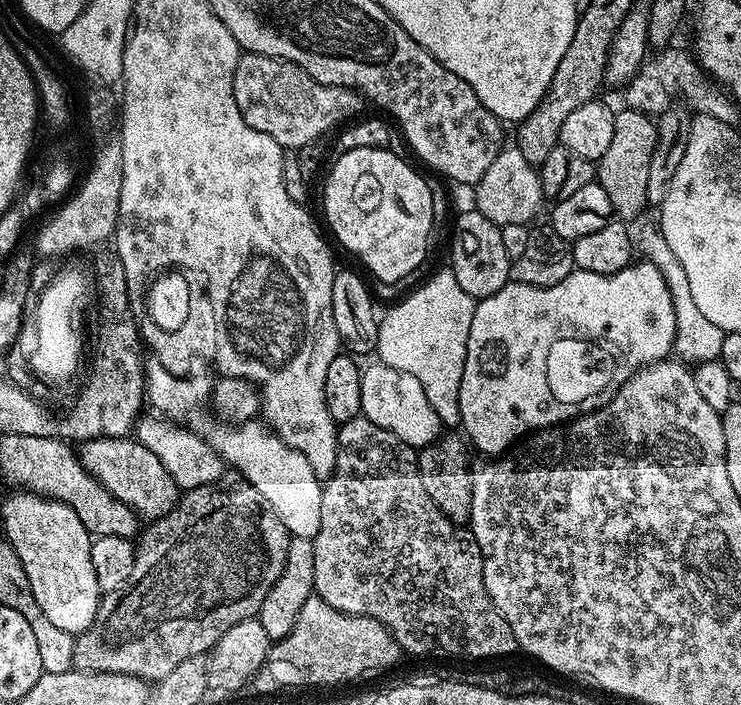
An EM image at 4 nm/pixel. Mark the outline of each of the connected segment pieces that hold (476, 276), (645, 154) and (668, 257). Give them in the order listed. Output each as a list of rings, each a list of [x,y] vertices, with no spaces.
[[[478,211],[464,212],[456,220],[456,229],[452,232],[452,264],[450,270],[458,278],[458,286],[466,290],[473,300],[479,302],[490,294],[498,294],[510,283],[512,261],[508,259],[502,246],[501,225],[490,222]]]
[[[627,106],[621,109],[614,118],[614,138],[606,154],[602,154],[598,161],[598,182],[610,198],[613,213],[621,221],[632,222],[648,204],[646,182],[652,152],[656,146],[657,121],[647,112],[639,112]]]
[[[652,226],[638,236],[638,248],[639,251],[641,248],[648,255],[645,257],[654,266],[658,266],[662,278],[666,278],[666,286],[670,286],[670,298],[674,302],[674,318],[676,319],[675,355],[688,366],[704,364],[707,360],[719,360],[725,332],[718,326],[714,326],[714,322],[709,322],[703,316],[702,310],[698,310],[694,297],[690,295],[690,281],[686,279],[686,270],[682,270],[682,262],[674,258],[674,250],[666,246],[666,238],[660,233],[659,227]]]

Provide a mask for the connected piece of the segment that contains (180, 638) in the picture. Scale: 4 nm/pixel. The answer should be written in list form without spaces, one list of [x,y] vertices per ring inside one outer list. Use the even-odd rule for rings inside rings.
[[[226,474],[221,480],[214,481],[213,484],[187,489],[166,515],[151,521],[139,533],[138,539],[135,541],[136,557],[134,558],[134,570],[130,570],[130,578],[115,595],[108,594],[101,599],[92,625],[75,637],[73,669],[77,672],[126,674],[136,676],[139,680],[157,682],[166,678],[180,662],[186,661],[186,658],[211,653],[212,649],[216,647],[216,643],[226,634],[226,630],[230,630],[230,626],[238,626],[238,622],[253,619],[259,613],[262,602],[266,602],[266,594],[270,594],[274,582],[278,582],[278,578],[286,566],[289,539],[290,534],[286,530],[282,518],[278,518],[278,514],[274,514],[274,506],[270,506],[270,502],[266,502],[266,498],[262,498],[262,494],[258,494],[258,490],[254,490],[252,483],[239,474]]]

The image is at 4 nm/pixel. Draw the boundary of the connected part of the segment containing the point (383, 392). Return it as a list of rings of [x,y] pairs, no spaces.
[[[373,362],[369,368],[361,371],[362,378],[362,414],[374,426],[382,426],[382,430],[390,430],[402,442],[417,450],[433,444],[442,435],[442,425],[438,414],[434,414],[434,406],[426,398],[426,390],[422,390],[422,382],[402,370],[394,370],[390,366]]]

